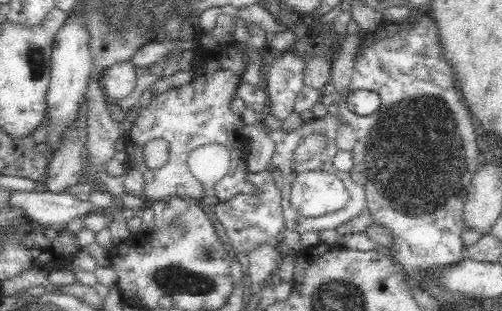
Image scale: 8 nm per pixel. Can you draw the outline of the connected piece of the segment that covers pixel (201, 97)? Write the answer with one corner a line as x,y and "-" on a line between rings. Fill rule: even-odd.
237,42
231,47
219,45
214,48
207,48
206,51
197,49
195,52
197,52
197,56
199,56
199,61
195,67
196,72
193,75
193,79
191,79
189,83
185,83
185,85
169,88
163,93
154,95
147,109
140,109
139,117
137,117
135,125
131,127
131,132
125,137
125,150
129,156
127,164
130,167
138,169
138,171
144,175
145,185
142,198
144,198
146,202
174,196
181,197
185,200
188,198
196,200
203,198
205,185
197,181
197,178
191,173
188,166
188,155
193,149
199,147
199,145
209,145
209,143
220,143
227,147
231,158
227,175
224,175
213,185
214,193
218,197
218,201
227,201
229,197
233,197
237,195
237,193
252,194
255,191
251,183
246,180
248,154
245,151
244,144
247,138
241,134
245,124
240,115
237,115
230,108
231,100
236,95
235,89
237,89
237,85
239,85
239,81
241,81
243,72
245,71
243,46
-
152,139
163,139
169,143
169,159
167,159
167,163
161,165
161,167
155,167
155,169
147,167
143,153
143,146

